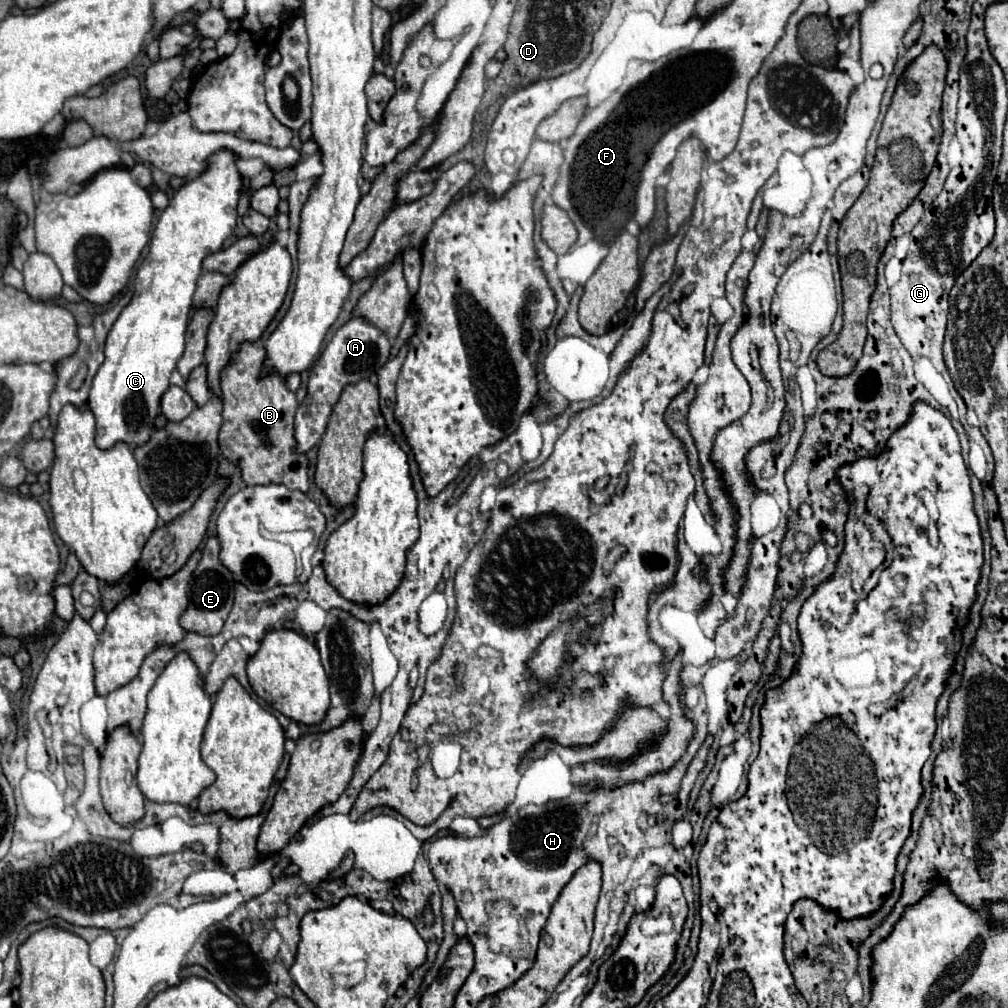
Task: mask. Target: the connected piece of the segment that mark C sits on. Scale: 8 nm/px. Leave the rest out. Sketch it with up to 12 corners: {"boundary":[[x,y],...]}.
{"boundary":[[218,150],[154,228],[106,338],[96,446],[148,440],[196,280],[236,228]]}

